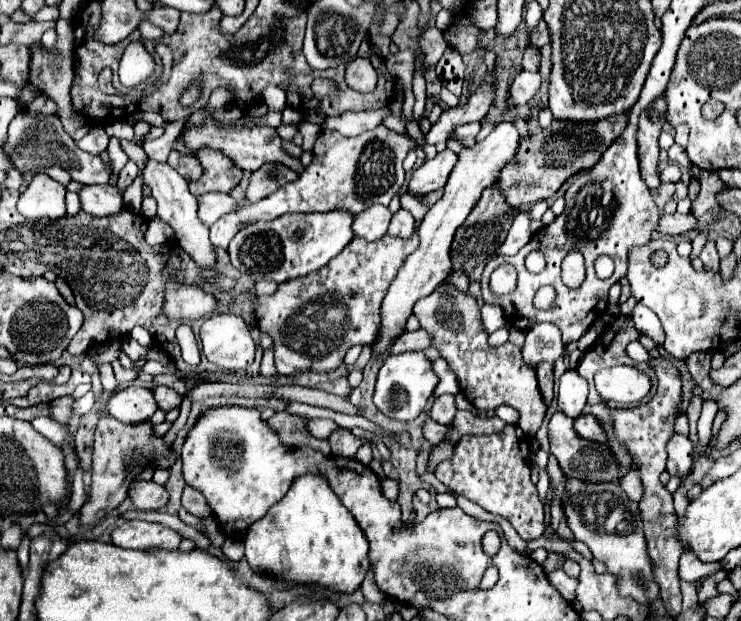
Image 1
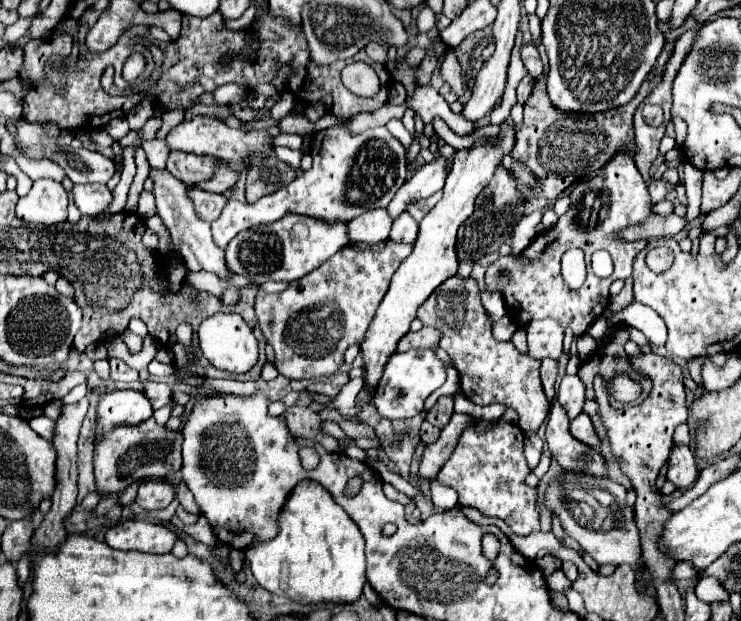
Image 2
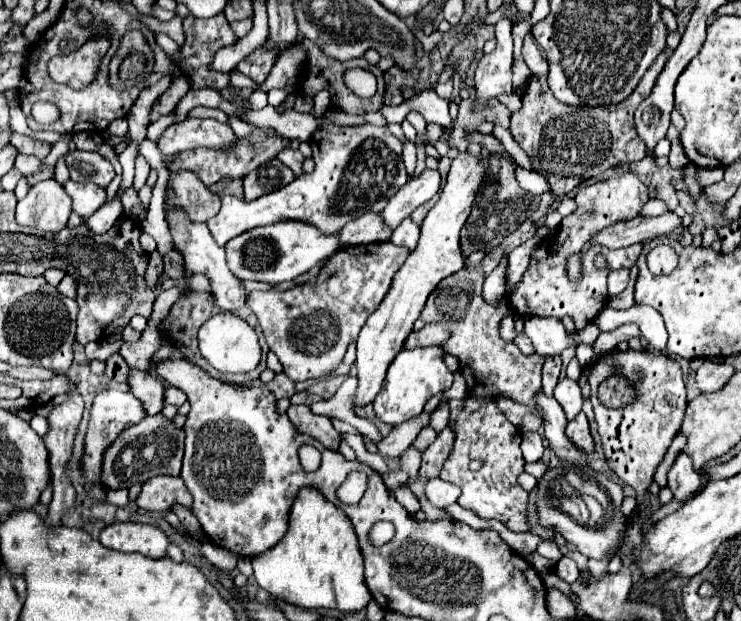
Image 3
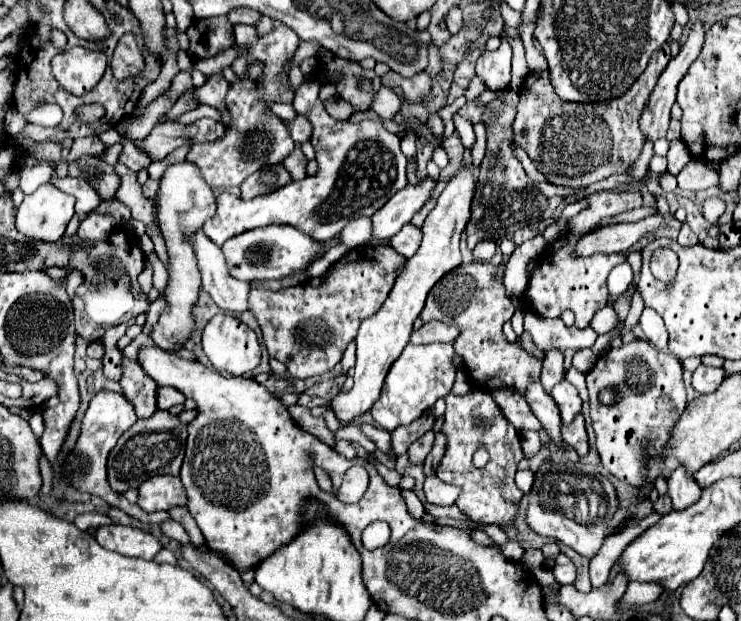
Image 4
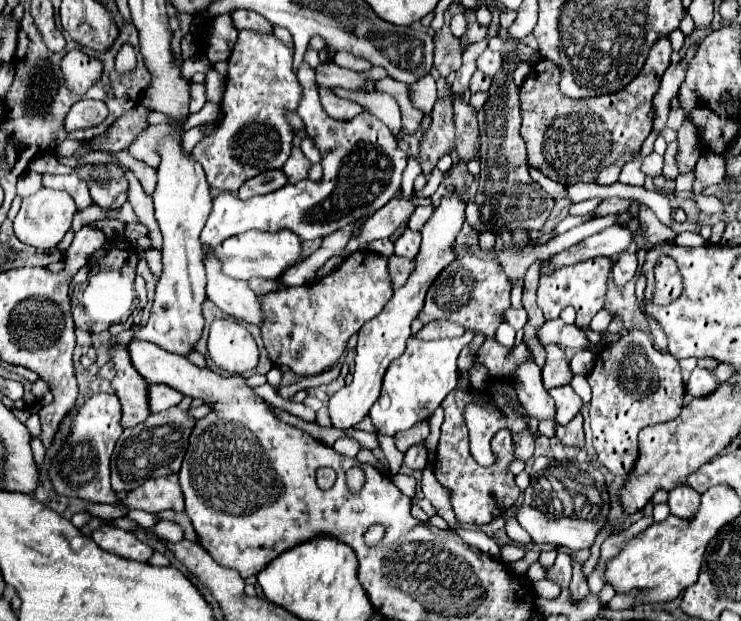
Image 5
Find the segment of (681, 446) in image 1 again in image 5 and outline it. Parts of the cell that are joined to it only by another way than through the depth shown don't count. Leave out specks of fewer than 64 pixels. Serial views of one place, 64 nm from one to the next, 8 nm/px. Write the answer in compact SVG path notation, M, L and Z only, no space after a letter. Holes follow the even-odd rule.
M680 482L678 486L674 486L670 490L668 506L674 516L688 518L688 516L692 516L692 512L696 512L698 504L700 504L700 494L694 488L690 488L688 484Z

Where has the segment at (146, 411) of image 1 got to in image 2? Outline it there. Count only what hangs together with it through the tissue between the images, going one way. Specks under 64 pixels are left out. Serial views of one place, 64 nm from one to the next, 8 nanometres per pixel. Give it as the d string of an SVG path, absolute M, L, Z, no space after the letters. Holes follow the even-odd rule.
M116 390L102 394L98 402L96 434L112 426L140 424L152 414L150 400L140 390Z

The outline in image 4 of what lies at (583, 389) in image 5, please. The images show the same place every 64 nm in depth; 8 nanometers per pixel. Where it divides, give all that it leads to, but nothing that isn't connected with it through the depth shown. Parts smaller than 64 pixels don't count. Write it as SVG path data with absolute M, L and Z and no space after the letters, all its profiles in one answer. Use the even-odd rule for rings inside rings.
M572 366L572 368L566 372L566 380L568 380L570 384L574 384L574 386L578 388L578 392L580 392L580 398L582 398L584 402L588 402L588 390L586 390L584 374Z

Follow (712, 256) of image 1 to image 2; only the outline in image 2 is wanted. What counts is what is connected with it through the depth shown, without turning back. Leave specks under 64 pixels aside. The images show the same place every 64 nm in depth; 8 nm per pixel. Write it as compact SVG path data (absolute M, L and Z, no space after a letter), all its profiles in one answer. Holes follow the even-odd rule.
M708 232L702 236L700 240L700 256L714 256L714 240L716 240L716 234Z

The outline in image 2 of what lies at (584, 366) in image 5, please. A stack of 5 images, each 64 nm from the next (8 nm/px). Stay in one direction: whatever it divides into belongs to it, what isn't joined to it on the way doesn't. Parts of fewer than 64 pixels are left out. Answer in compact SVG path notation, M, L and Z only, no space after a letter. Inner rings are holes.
M584 334L584 336L578 338L578 356L580 356L582 360L586 360L588 356L592 356L592 352L594 352L596 348L598 348L598 342L596 342L592 336Z

